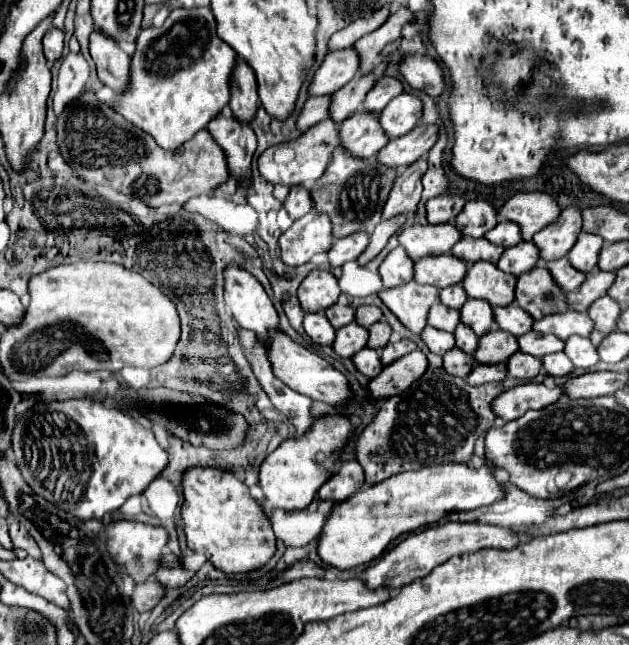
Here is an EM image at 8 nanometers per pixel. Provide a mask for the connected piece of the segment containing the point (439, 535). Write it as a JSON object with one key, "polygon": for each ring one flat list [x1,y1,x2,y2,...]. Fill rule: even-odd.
{"polygon":[[448,522,442,526,426,528,418,534,410,534,406,540,396,544,392,550,388,550,374,566,368,566,362,574,358,574,358,580,366,582,366,588,402,588,418,578,428,576,436,566,444,564,452,556,458,554,470,554,478,552,482,548,502,548,510,550,520,544,520,538,506,528,498,526,478,526,478,524,462,524,462,522]]}

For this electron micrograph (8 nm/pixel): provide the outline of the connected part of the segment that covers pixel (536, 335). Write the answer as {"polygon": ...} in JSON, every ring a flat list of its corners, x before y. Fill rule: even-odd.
{"polygon":[[528,332,524,336,518,338,518,346,522,352,526,354,532,354,536,358,542,358,546,354,552,354,552,352,560,352,564,350,564,342,552,334,540,334,540,332]]}

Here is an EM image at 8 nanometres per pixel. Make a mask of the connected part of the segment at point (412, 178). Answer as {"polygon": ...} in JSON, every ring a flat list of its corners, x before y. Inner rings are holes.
{"polygon":[[426,158,416,160,416,164,408,166,394,182,392,192,386,200,382,218,392,218,398,214,412,214,416,212,416,206,420,202,420,192,422,192,422,184,420,184,420,176,426,172,428,162],[414,184,414,186,410,186]]}

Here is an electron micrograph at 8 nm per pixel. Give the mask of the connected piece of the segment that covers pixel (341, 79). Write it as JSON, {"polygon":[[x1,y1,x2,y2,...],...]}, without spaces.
{"polygon":[[346,48,326,54,308,86,308,96,334,94,358,74,358,56,352,50,354,48]]}

